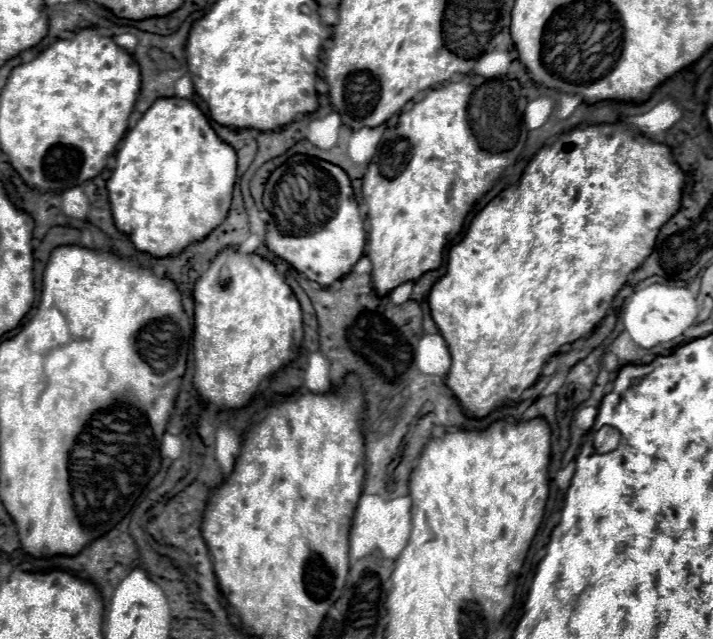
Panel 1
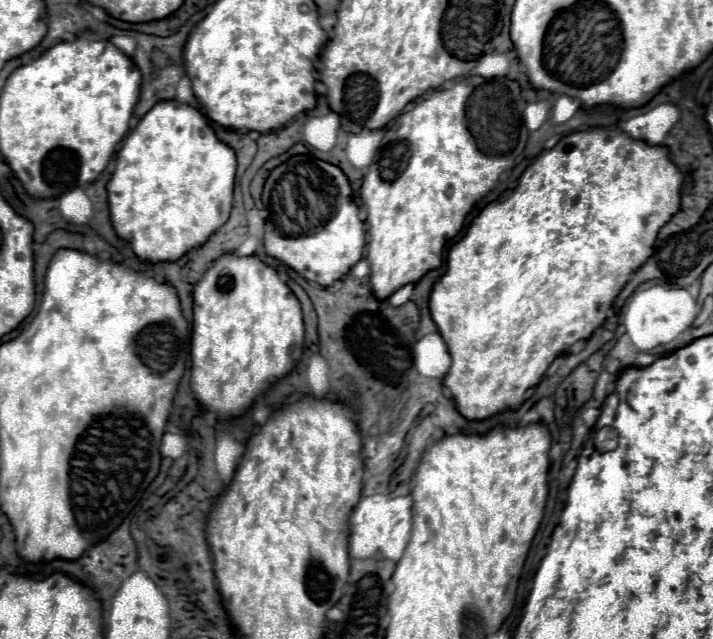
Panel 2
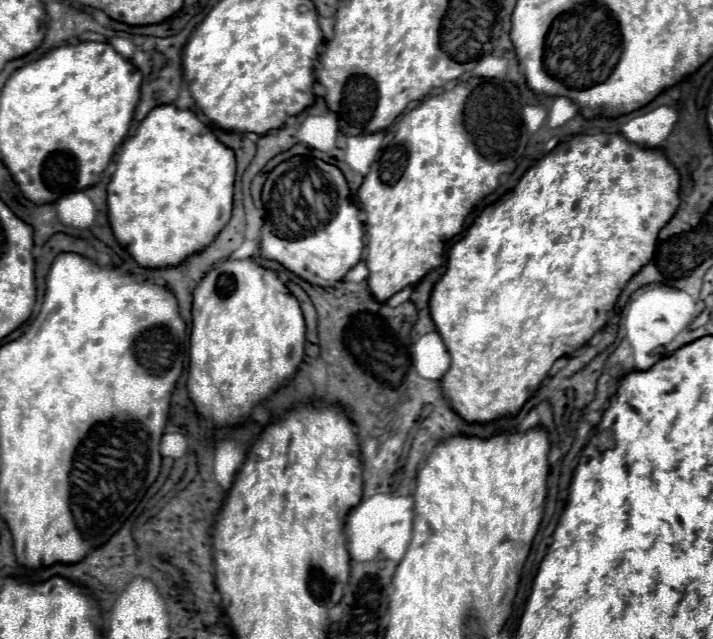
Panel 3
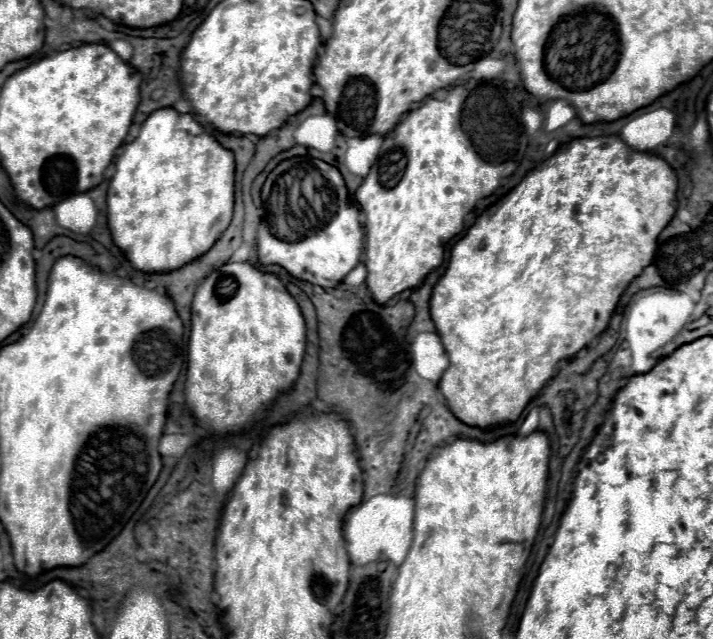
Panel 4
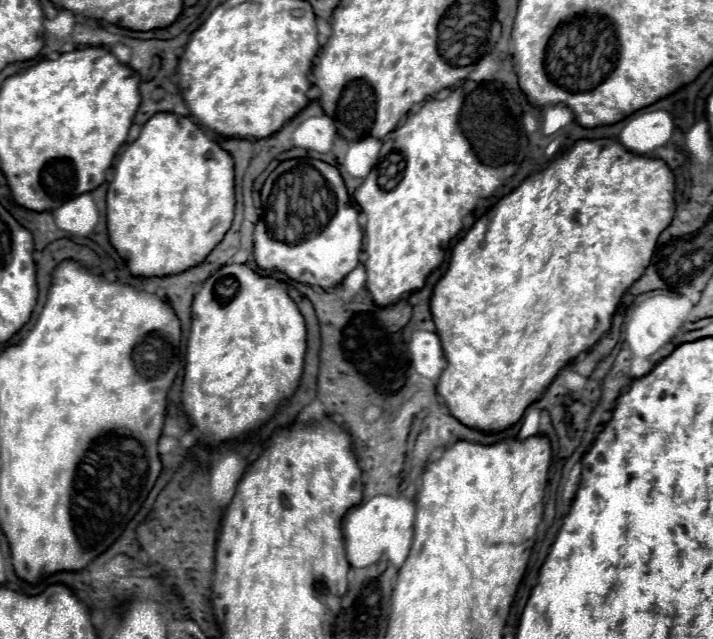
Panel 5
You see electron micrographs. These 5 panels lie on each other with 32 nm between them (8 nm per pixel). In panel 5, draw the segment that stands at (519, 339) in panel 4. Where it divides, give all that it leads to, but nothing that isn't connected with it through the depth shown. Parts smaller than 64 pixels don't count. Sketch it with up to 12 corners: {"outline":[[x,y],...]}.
{"outline":[[578,140],[452,248],[436,382],[502,432],[588,352],[674,216]]}

